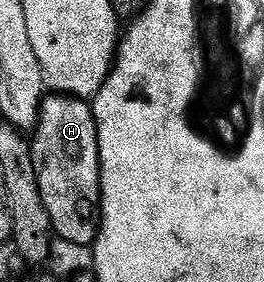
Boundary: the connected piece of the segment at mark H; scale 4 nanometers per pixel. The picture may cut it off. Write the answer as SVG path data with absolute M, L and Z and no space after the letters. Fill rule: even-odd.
M46 94L45 100L41 102L37 129L31 135L31 150L39 181L39 193L43 197L43 205L47 205L54 236L58 240L77 240L92 248L101 225L101 158L97 122L92 106L84 100L74 99L72 95Z

